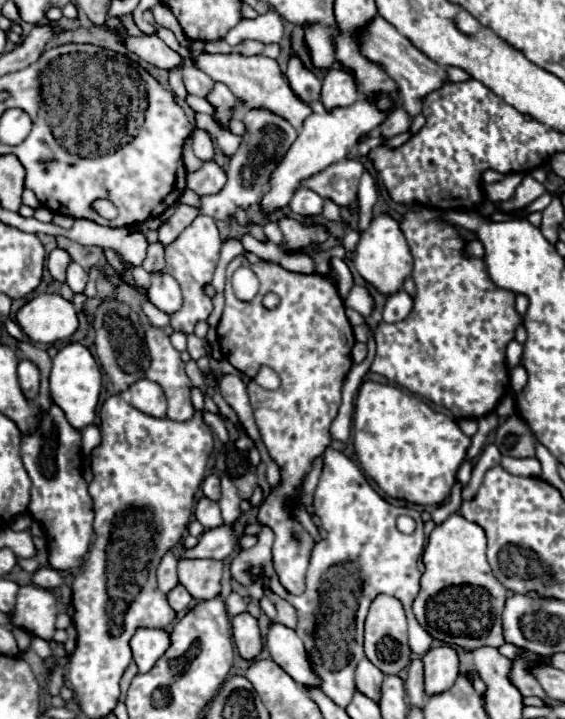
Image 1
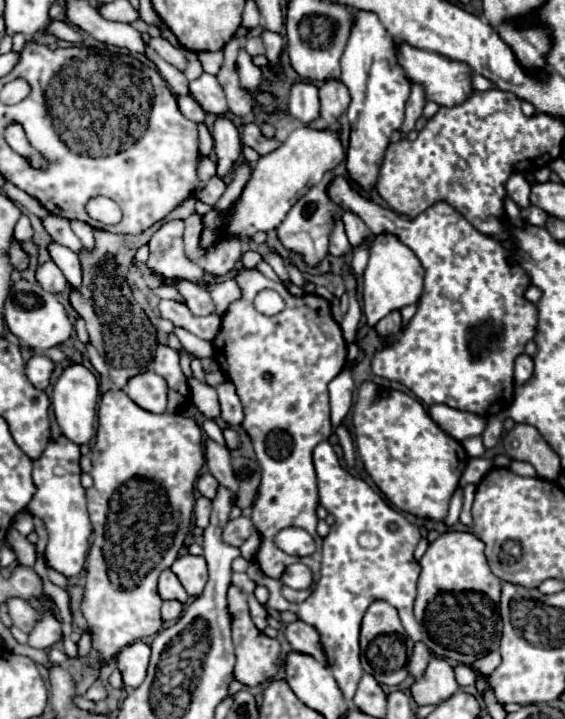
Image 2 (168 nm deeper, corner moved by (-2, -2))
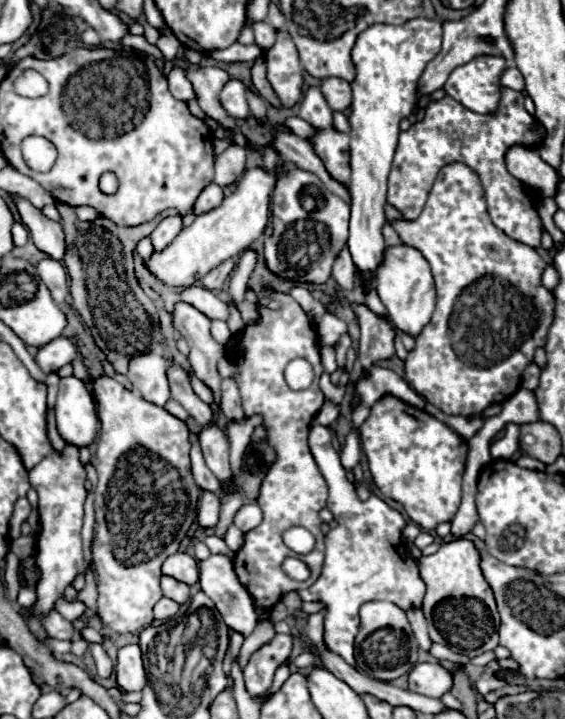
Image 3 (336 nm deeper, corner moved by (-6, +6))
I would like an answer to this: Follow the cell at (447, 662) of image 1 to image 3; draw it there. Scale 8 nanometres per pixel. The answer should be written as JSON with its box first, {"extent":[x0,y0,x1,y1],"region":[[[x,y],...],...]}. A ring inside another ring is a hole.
{"extent":[409,663,453,697],"region":[[[419,663],[409,673],[409,691],[413,693],[427,697],[441,697],[443,693],[451,691],[451,687],[453,687],[453,673],[439,663]]]}

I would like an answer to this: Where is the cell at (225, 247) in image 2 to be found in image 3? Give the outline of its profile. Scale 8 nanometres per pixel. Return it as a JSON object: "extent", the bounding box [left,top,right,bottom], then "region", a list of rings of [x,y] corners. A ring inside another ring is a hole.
{"extent":[201,259,235,289],"region":[[[227,259],[225,263],[221,263],[221,265],[217,265],[215,269],[211,269],[203,279],[201,279],[201,283],[207,287],[207,289],[221,289],[223,285],[225,285],[225,281],[227,281],[227,277],[229,277],[229,273],[233,271],[233,267],[235,267],[235,259]]]}

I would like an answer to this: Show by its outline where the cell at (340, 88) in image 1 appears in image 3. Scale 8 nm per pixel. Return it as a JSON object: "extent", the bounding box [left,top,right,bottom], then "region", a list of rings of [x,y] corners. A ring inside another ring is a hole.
{"extent":[321,77,351,111],"region":[[[337,77],[323,79],[321,93],[333,111],[345,111],[351,105],[351,85]]]}

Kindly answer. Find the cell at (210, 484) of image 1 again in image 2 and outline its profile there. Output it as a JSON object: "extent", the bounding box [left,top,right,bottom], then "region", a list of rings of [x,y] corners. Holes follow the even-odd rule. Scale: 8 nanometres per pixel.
{"extent":[197,473,219,499],"region":[[[203,473],[199,479],[197,479],[197,491],[207,497],[207,499],[213,499],[215,493],[217,493],[217,487],[219,483],[215,481],[215,477],[211,473]]]}

